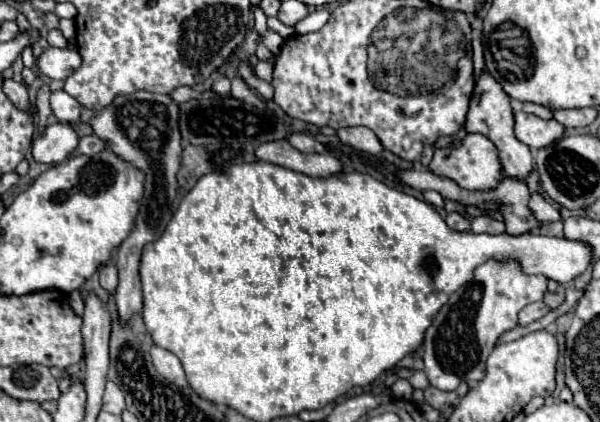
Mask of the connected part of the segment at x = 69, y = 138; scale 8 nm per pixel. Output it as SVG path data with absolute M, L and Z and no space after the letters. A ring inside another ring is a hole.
M50 125L32 143L32 157L36 163L56 165L74 153L78 145L78 135L70 125Z

